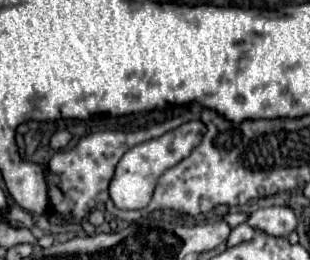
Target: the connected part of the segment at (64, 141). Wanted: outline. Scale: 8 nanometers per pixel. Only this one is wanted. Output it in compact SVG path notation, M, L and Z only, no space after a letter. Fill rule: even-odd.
M59 130L59 132L55 132L55 134L51 136L51 146L53 146L55 150L61 150L61 148L65 148L65 146L69 144L69 140L71 140L71 134L69 134L67 130Z

